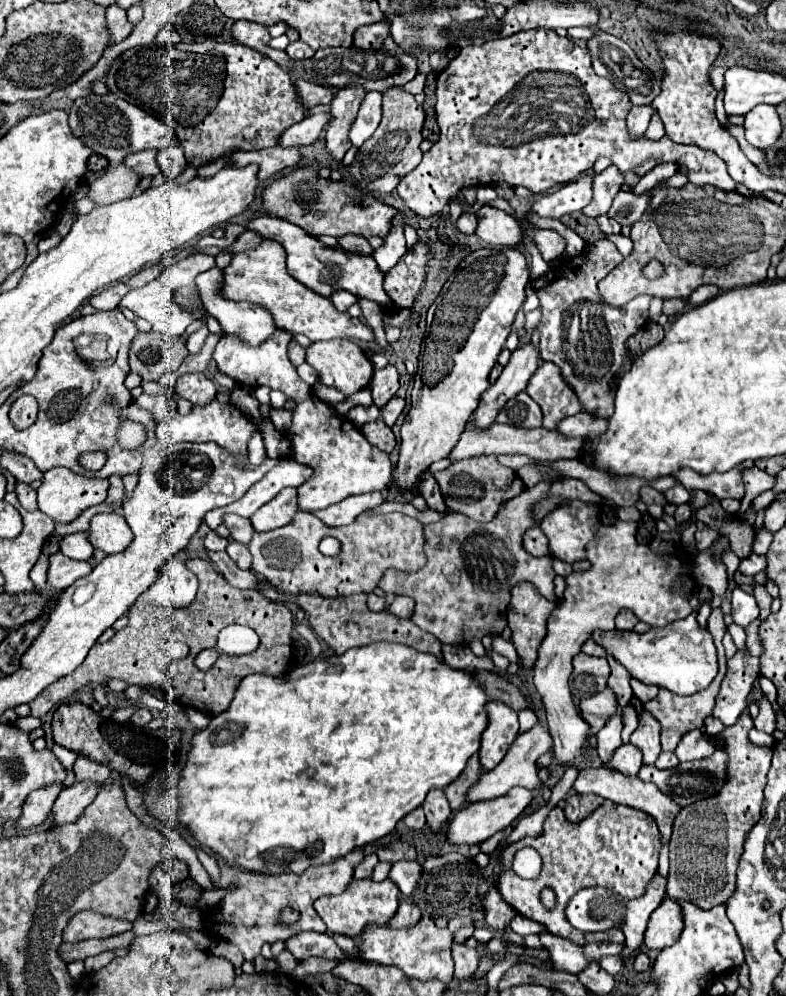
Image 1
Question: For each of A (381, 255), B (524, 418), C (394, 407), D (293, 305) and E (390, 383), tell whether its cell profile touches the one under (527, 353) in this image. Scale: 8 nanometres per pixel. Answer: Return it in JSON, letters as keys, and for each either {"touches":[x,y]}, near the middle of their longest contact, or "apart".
{"A":"apart","B":{"touches":[505,403]},"C":"apart","D":"apart","E":"apart"}

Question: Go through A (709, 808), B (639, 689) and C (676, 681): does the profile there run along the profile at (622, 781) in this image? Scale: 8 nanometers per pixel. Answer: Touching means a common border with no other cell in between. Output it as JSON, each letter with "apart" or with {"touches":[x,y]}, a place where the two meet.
{"A":{"touches":[672,825]},"B":"apart","C":"apart"}

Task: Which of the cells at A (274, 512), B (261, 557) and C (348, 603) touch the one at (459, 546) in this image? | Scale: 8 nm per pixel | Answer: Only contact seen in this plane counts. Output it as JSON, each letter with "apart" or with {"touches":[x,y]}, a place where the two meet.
{"A":"apart","B":{"touches":[409,572]},"C":{"touches":[426,631]}}

